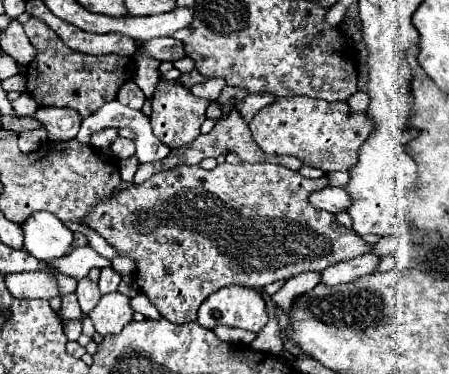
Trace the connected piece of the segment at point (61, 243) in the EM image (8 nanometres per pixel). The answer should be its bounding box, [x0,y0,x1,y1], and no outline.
[21,211,73,261]

